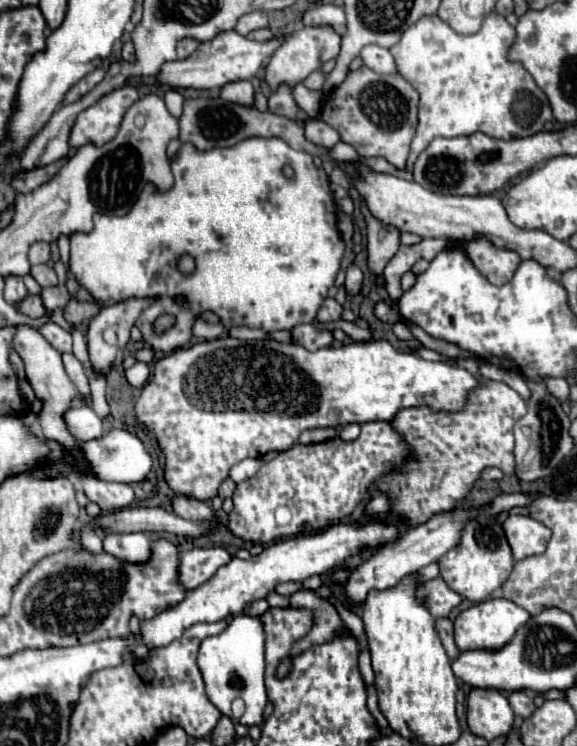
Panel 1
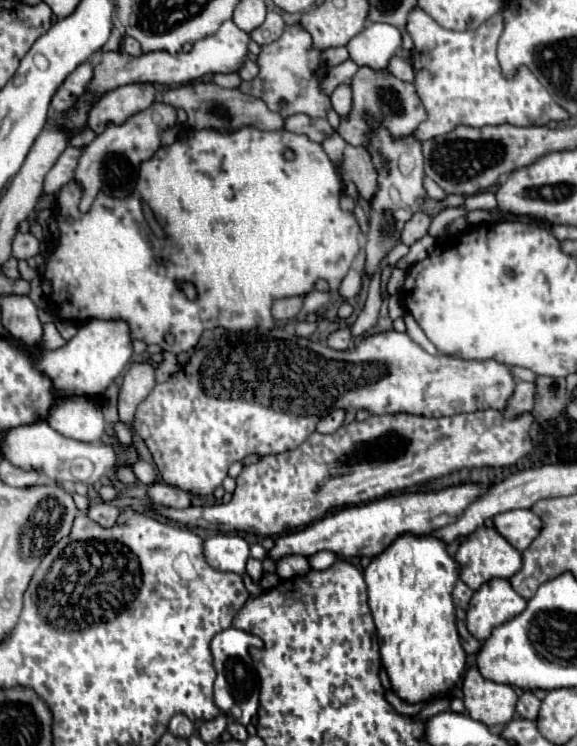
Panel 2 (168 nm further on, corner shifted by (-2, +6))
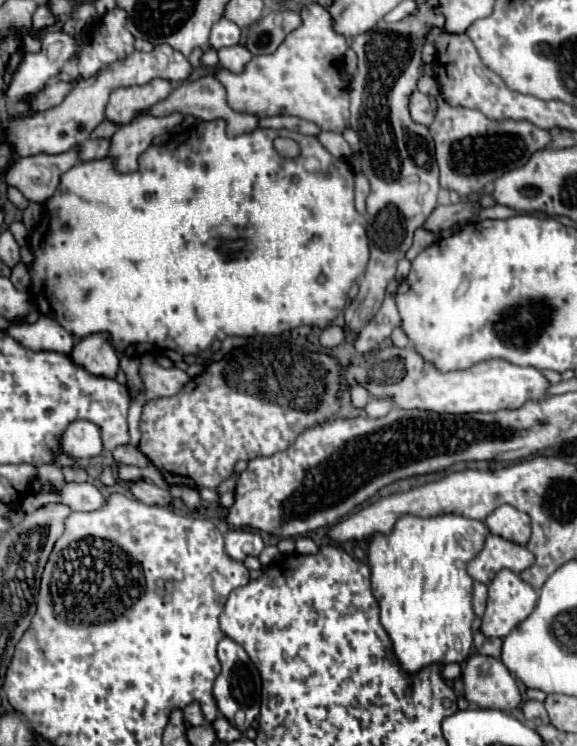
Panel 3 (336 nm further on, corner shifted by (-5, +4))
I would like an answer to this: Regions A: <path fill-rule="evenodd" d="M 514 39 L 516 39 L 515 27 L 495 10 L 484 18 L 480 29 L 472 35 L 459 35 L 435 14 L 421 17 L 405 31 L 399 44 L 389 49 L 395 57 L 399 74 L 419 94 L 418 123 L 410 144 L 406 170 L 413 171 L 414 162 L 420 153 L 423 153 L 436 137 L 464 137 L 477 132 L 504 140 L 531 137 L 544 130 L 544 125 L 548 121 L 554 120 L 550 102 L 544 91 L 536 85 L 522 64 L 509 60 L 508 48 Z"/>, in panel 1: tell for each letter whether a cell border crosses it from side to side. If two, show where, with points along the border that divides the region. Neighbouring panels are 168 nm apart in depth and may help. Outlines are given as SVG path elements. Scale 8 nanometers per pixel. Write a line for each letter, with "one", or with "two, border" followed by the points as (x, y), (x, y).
A: one

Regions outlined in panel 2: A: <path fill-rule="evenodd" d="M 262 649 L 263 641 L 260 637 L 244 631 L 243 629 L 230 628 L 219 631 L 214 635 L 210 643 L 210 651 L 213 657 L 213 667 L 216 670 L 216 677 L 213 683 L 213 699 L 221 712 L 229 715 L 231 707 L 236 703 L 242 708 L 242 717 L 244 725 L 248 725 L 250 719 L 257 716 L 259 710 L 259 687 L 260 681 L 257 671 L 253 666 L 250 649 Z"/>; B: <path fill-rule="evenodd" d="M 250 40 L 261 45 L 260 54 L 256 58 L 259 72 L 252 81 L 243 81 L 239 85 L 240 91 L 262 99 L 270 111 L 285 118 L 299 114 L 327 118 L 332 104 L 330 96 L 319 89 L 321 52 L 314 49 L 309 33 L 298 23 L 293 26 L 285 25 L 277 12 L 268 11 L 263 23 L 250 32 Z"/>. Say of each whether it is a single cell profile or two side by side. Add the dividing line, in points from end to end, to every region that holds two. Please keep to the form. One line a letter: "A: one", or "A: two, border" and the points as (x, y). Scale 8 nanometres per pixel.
A: one
B: two, border (287, 26), (277, 39), (261, 46)

